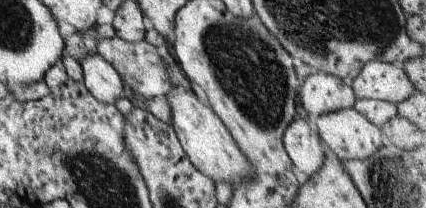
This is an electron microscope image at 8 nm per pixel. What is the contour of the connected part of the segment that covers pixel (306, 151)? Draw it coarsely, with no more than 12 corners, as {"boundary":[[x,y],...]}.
{"boundary":[[298,114],[285,129],[285,152],[301,177],[322,165],[318,132]]}

